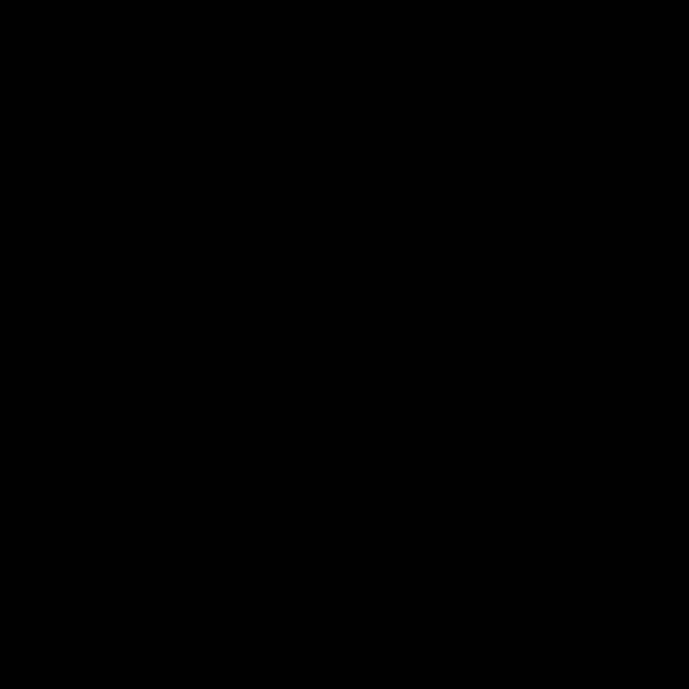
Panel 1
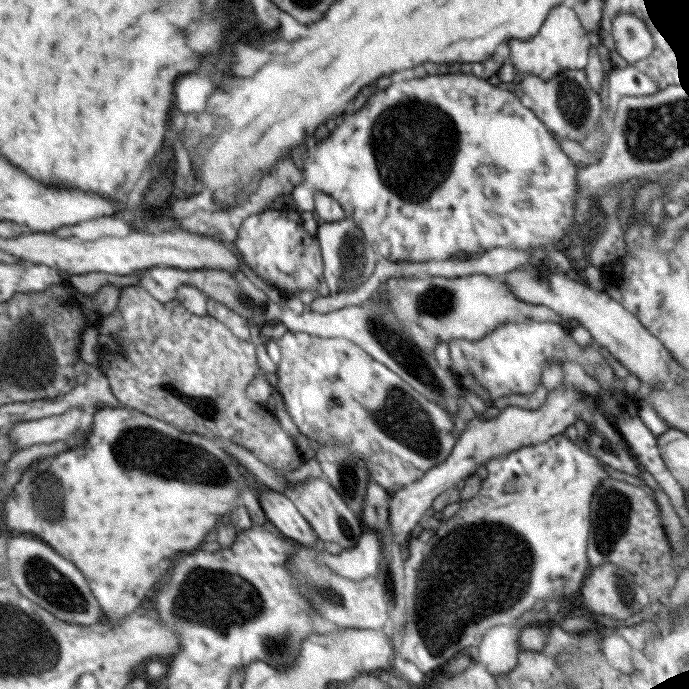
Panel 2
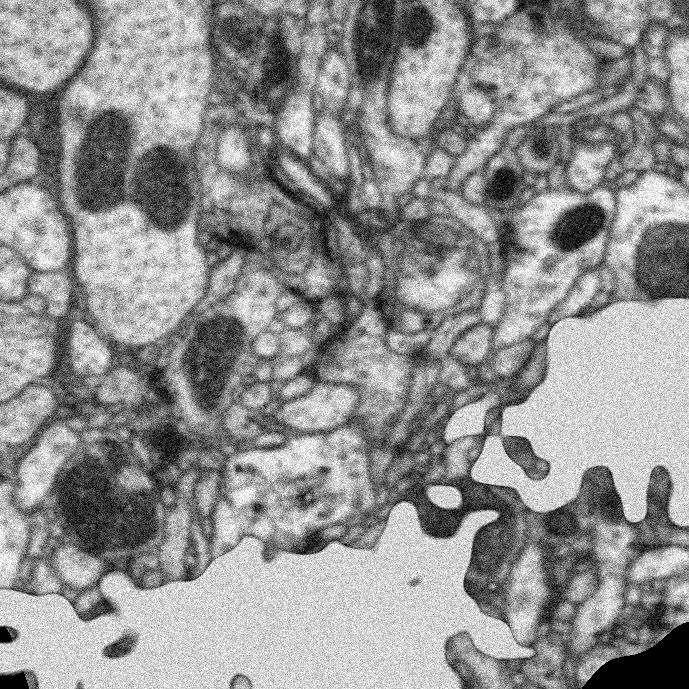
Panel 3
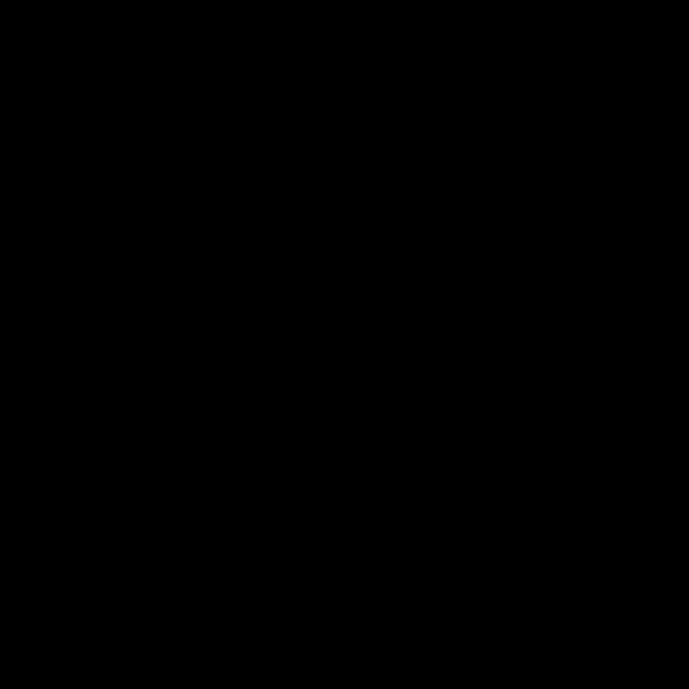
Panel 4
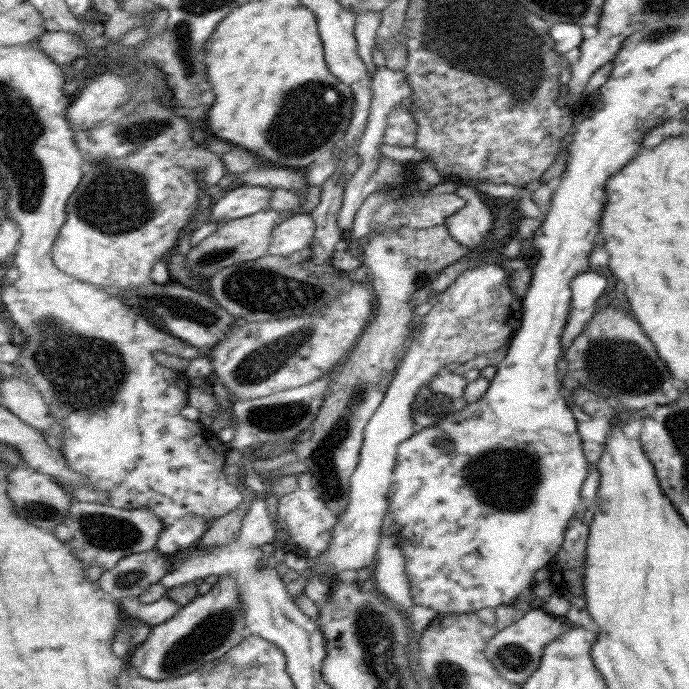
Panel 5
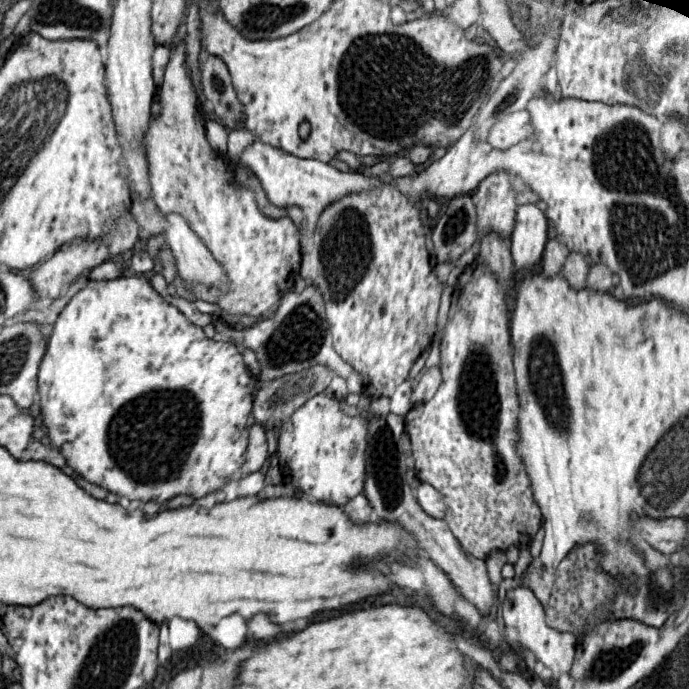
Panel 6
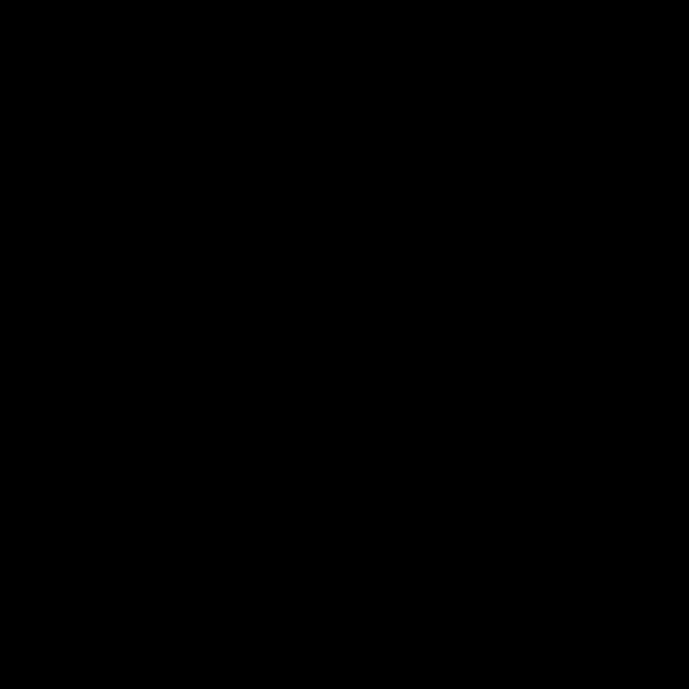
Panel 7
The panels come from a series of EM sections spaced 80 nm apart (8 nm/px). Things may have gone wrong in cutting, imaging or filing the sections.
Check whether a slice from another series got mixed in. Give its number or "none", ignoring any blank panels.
3

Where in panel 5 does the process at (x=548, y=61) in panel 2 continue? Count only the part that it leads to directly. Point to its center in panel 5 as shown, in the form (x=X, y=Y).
(x=568, y=686)

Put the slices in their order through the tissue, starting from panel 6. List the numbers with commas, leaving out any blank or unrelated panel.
6, 2, 5

